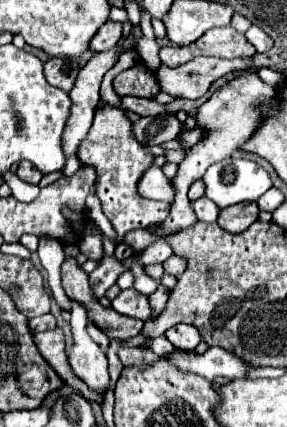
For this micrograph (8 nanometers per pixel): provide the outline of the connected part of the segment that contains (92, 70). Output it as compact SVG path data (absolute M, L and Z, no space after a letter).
M131 34L125 38L121 48L101 52L93 56L83 70L79 70L79 76L75 80L73 90L69 92L73 104L71 104L71 114L69 122L65 124L65 134L63 134L63 150L65 158L73 156L77 152L77 146L85 140L85 134L89 132L89 126L93 122L93 114L99 102L99 86L109 68L117 62L119 52L129 50L131 46Z

